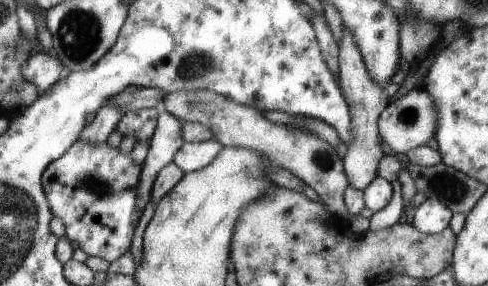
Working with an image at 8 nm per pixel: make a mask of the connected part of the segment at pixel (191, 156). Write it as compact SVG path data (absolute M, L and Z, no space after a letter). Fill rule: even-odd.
M215 139L185 142L174 155L174 162L184 173L207 167L220 152L222 145Z

